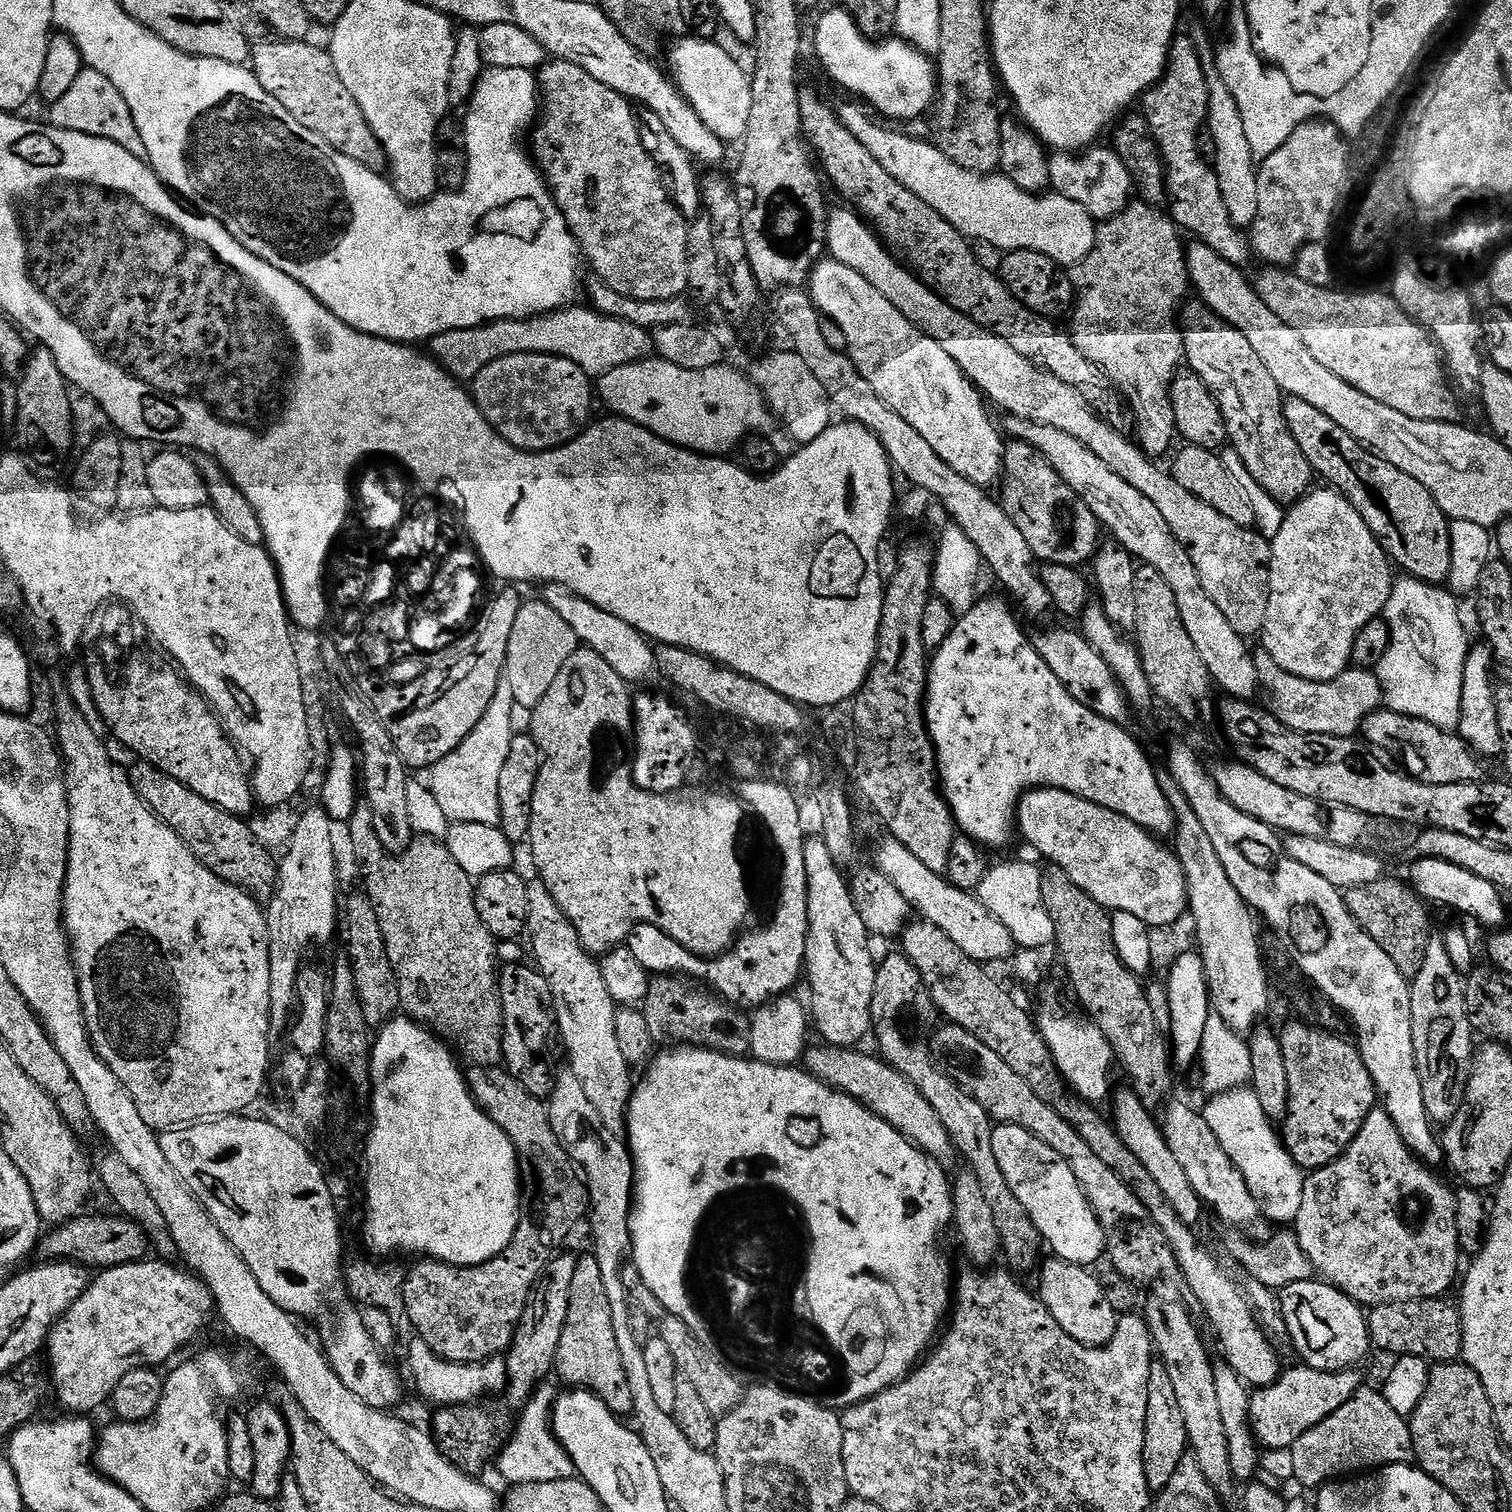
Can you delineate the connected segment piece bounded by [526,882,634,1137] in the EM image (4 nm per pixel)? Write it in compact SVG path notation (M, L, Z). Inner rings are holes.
M532 882L528 893L530 914L526 936L532 939L531 959L550 986L558 1036L564 1039L564 1048L568 1051L567 1065L571 1072L578 1074L578 1082L582 1082L586 1098L590 1098L594 1110L598 1110L598 1118L606 1122L606 1130L623 1137L628 1122L628 1103L634 1091L634 1072L618 1046L615 1030L618 1005L610 998L610 990L606 990L597 957L584 949L570 918L566 918L548 887L542 882Z

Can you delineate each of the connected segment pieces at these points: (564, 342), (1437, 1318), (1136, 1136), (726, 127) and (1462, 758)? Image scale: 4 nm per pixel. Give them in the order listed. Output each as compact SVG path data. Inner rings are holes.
M569 306L556 312L543 312L540 316L527 316L525 320L492 320L482 326L474 326L466 330L450 330L435 336L430 341L430 355L440 367L445 368L451 376L461 382L471 382L476 375L490 362L498 362L498 358L506 358L510 354L546 354L566 358L574 362L590 378L599 378L610 374L610 370L618 370L618 366L637 364L640 360L649 359L653 355L652 332L642 326L634 326L634 322L626 322L618 318L606 318L591 307L576 308Z
M1447 1299L1407 1300L1375 1305L1367 1313L1368 1333L1372 1348L1389 1352L1392 1358L1417 1356L1427 1362L1451 1364L1462 1356L1462 1322L1460 1310L1455 1303L1447 1304Z
M1124 1086L1124 1089L1118 1092L1110 1100L1113 1116L1111 1119L1114 1121L1116 1132L1126 1142L1130 1154L1134 1154L1134 1158L1138 1158L1142 1166L1146 1166L1146 1172L1154 1178L1154 1182L1158 1182L1158 1188L1162 1190L1162 1194L1166 1194L1166 1200L1174 1206L1178 1218L1182 1218L1182 1222L1187 1224L1199 1225L1202 1201L1198 1198L1194 1186L1190 1186L1190 1178L1186 1178L1186 1170L1182 1170L1178 1158L1170 1150L1161 1123L1157 1117L1156 1120L1152 1117L1155 1115L1140 1101L1138 1094L1133 1092L1131 1087Z
M689 34L679 37L675 41L676 45L672 48L668 60L672 63L670 67L671 75L674 77L674 83L679 88L680 93L688 99L688 105L691 106L698 114L698 118L702 118L702 122L706 122L706 126L710 126L710 130L714 130L714 134L718 139L725 142L743 141L744 135L748 133L750 126L750 106L752 105L752 78L751 75L723 48L720 44L715 44L712 40L699 40L699 35Z
M1384 706L1379 712L1372 712L1364 719L1362 736L1377 753L1395 762L1415 780L1434 786L1446 786L1475 784L1481 779L1481 761L1472 751L1472 747L1455 731L1439 728L1431 722L1423 721L1420 717L1392 712Z

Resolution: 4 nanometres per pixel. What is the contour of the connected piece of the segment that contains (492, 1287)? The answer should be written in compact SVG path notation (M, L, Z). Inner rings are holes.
M469 1067L466 1072L468 1089L476 1100L476 1105L502 1129L516 1147L519 1159L532 1167L536 1175L536 1201L532 1209L525 1211L520 1218L520 1225L514 1230L514 1238L493 1260L485 1264L475 1264L473 1268L459 1268L457 1264L443 1264L441 1260L421 1259L411 1269L407 1269L404 1278L404 1314L409 1325L417 1328L419 1339L430 1346L434 1354L443 1360L455 1364L480 1364L493 1356L507 1353L516 1337L516 1328L526 1310L528 1296L535 1286L542 1270L557 1251L556 1243L564 1240L585 1219L588 1211L588 1189L576 1163L566 1154L554 1126L550 1126L548 1105L526 1090L503 1067Z

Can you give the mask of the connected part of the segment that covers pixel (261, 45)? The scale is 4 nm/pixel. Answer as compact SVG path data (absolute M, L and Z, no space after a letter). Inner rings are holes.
M307 39L302 40L262 40L253 43L250 48L250 67L252 73L258 78L262 90L274 98L274 102L282 102L287 112L306 126L306 130L314 130L318 138L330 142L338 154L346 154L346 158L354 158L362 166L373 170L380 170L385 167L386 157L384 147L378 142L374 130L366 122L366 114L362 114L362 106L346 90L342 78L338 78L338 70L334 70L331 51L327 47L319 48L316 44L308 44Z

